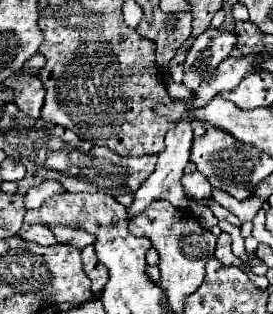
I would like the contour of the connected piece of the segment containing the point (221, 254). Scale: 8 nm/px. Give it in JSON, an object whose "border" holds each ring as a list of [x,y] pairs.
{"border":[[[221,233],[217,239],[217,249],[215,249],[215,257],[223,263],[223,265],[237,265],[241,269],[245,269],[243,261],[239,257],[233,255],[231,251],[231,237],[227,233]]]}

